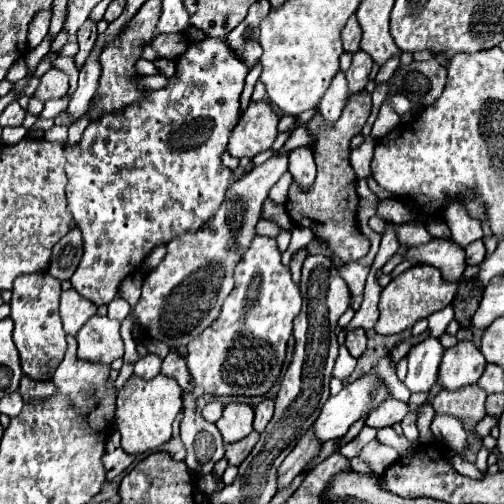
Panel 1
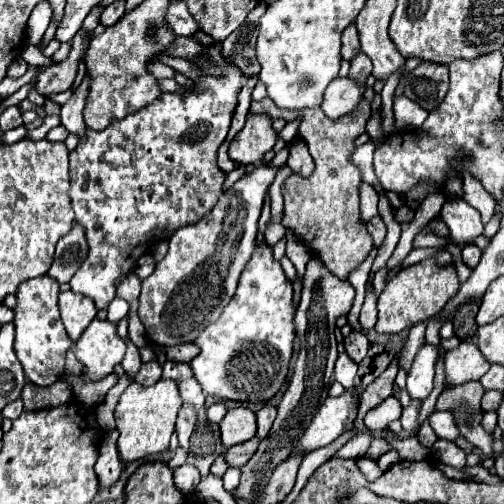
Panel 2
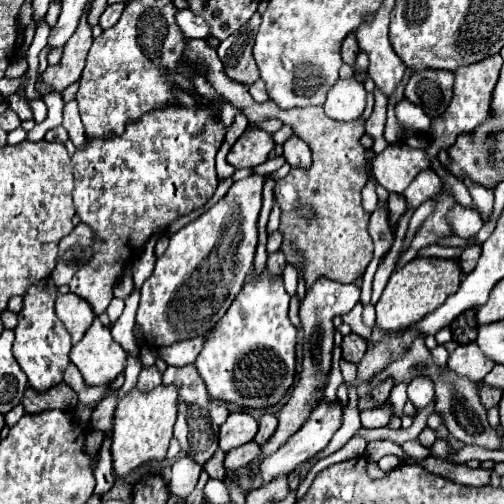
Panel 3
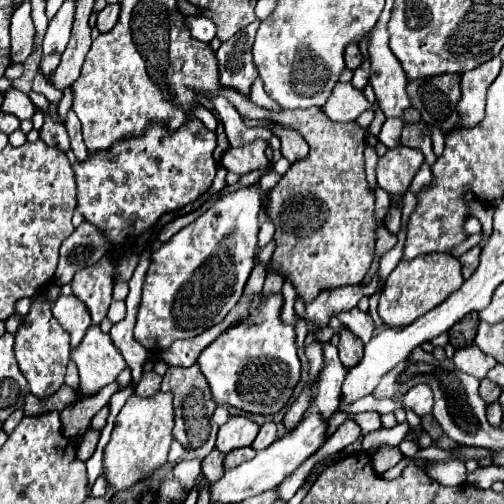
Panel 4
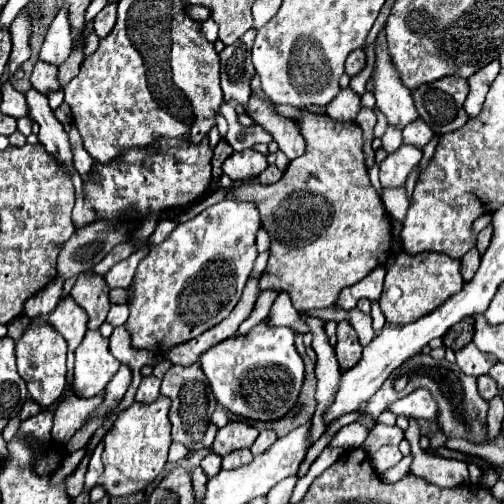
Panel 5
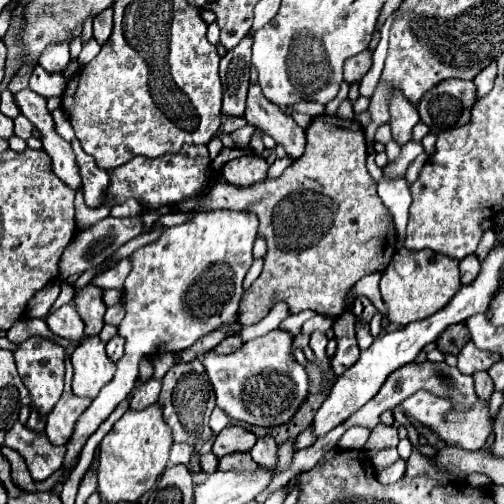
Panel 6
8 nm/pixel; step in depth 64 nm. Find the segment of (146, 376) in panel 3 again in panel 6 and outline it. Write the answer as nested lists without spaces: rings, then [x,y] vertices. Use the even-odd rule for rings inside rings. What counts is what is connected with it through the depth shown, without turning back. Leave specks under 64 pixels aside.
[[[150,378],[150,380],[142,382],[142,386],[134,392],[130,408],[134,408],[134,410],[146,408],[146,406],[158,402],[158,394],[160,394],[160,382],[154,380],[154,378]]]

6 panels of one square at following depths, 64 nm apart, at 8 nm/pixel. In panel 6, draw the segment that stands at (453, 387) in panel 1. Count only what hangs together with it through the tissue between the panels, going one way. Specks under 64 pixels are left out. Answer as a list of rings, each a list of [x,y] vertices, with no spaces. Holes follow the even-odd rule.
[[[468,342],[462,348],[462,352],[458,354],[458,370],[462,374],[476,374],[480,370],[488,370],[498,360],[502,360],[502,358],[492,352],[484,352],[484,350],[476,348],[472,342]]]

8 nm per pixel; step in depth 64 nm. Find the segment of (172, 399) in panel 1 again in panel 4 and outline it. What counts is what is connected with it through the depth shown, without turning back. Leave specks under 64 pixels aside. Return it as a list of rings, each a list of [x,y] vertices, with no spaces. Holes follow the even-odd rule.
[[[162,390],[148,398],[132,394],[122,406],[120,414],[116,416],[110,442],[104,448],[106,480],[116,490],[130,488],[134,482],[150,476],[156,468],[160,468],[166,462],[172,444],[172,428],[174,428],[172,398],[174,398],[172,394]]]

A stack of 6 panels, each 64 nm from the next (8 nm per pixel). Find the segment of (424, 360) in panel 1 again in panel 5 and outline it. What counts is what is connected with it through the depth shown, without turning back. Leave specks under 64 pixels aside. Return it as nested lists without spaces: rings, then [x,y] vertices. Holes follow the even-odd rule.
[[[418,388],[416,392],[392,403],[388,410],[397,416],[406,414],[406,416],[424,418],[424,420],[436,420],[436,416],[438,416],[438,406],[436,406],[432,394],[424,388]]]

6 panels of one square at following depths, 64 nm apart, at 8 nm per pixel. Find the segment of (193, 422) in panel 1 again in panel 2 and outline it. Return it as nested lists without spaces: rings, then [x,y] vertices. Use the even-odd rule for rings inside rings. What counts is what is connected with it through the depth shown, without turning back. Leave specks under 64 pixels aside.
[[[168,360],[162,368],[162,378],[172,378],[176,380],[178,388],[180,388],[180,396],[184,400],[180,412],[178,412],[178,420],[176,420],[176,432],[178,432],[178,440],[180,440],[180,446],[188,452],[188,464],[196,466],[198,472],[202,476],[210,474],[210,466],[214,464],[214,460],[218,456],[222,456],[226,452],[222,440],[220,440],[220,428],[218,424],[212,424],[206,420],[206,408],[204,408],[204,400],[206,400],[206,394],[202,392],[200,384],[196,384],[196,378],[192,376],[192,370],[188,368],[186,362],[172,362]]]

